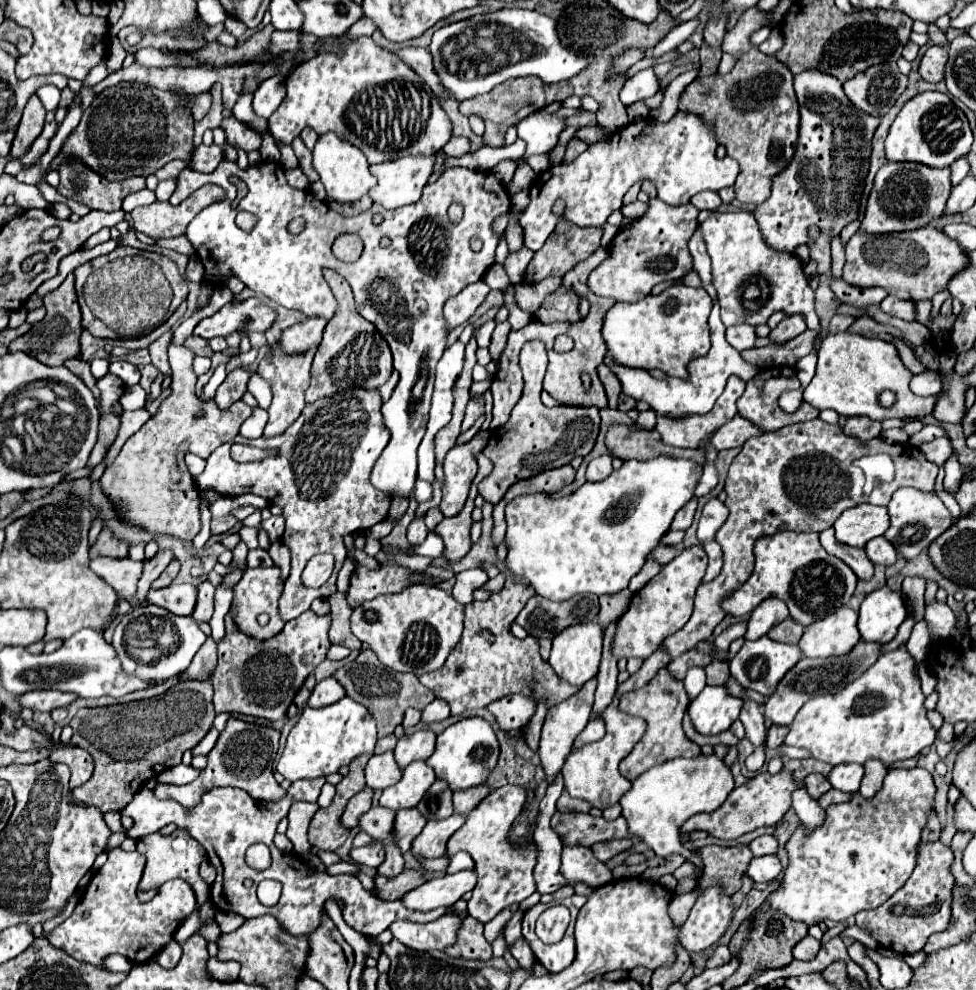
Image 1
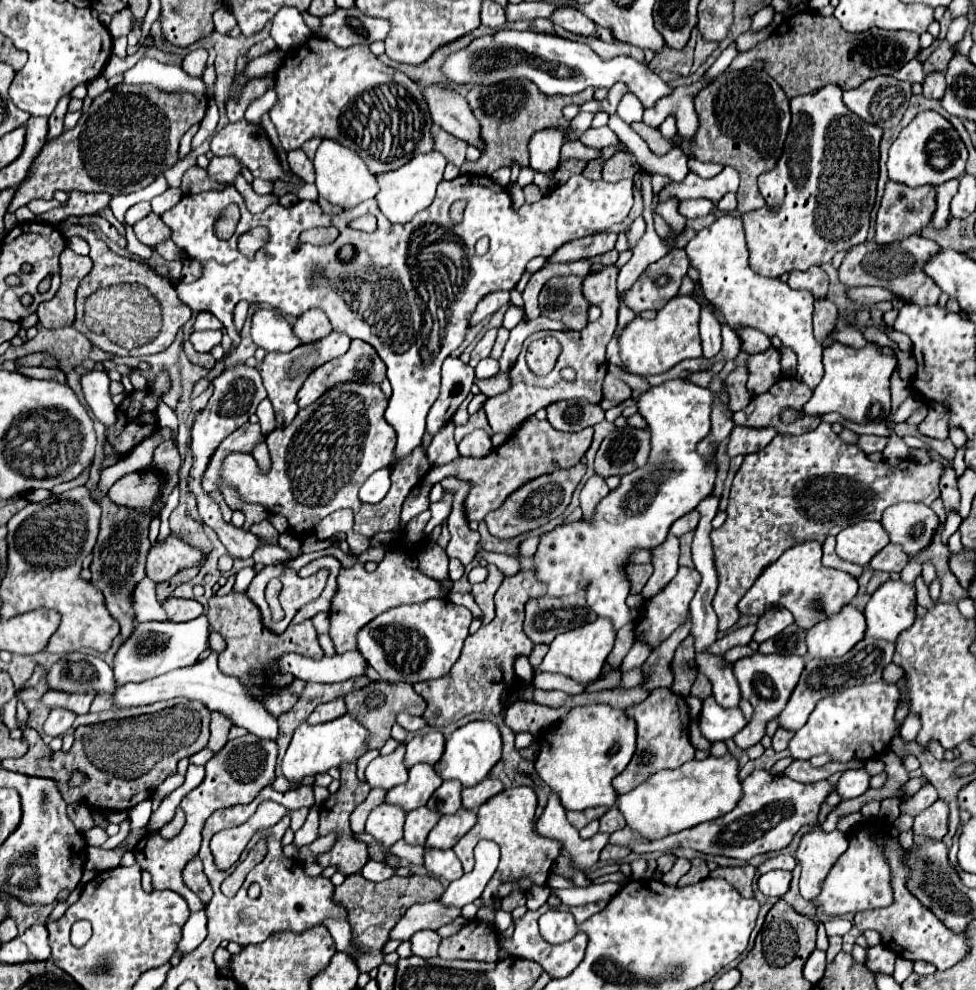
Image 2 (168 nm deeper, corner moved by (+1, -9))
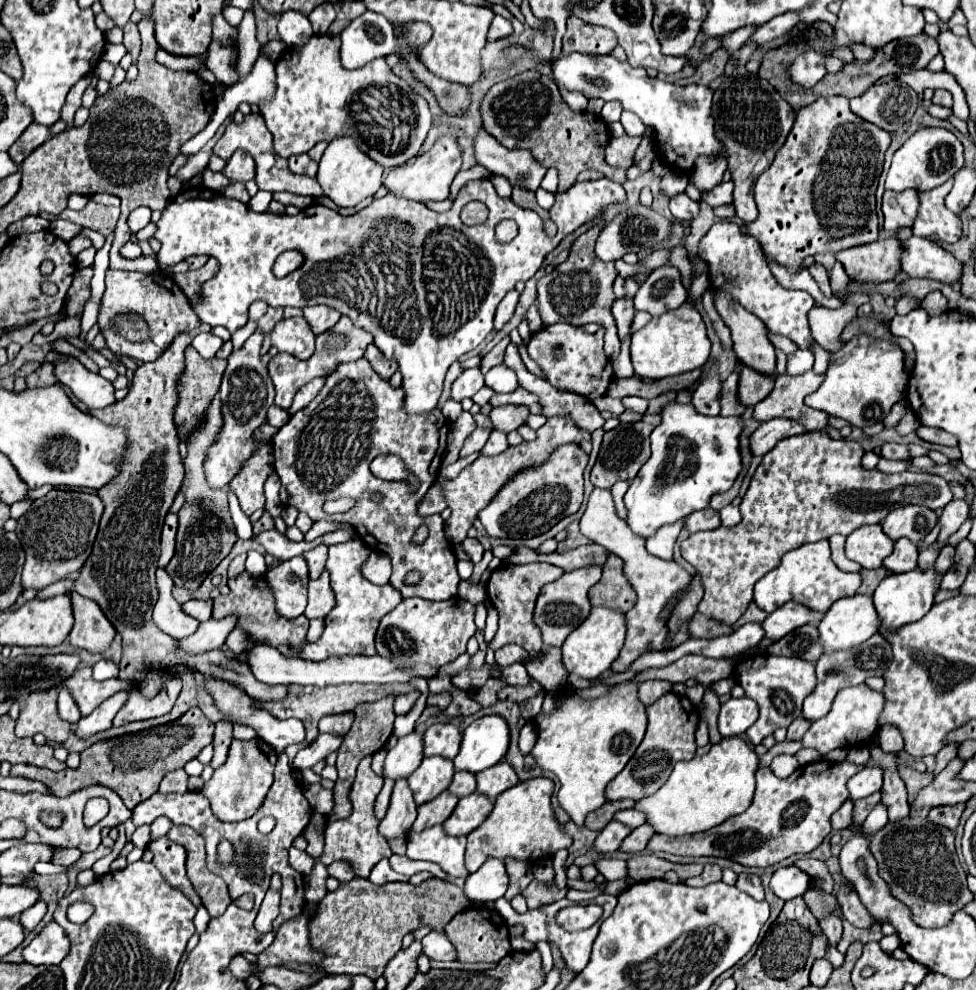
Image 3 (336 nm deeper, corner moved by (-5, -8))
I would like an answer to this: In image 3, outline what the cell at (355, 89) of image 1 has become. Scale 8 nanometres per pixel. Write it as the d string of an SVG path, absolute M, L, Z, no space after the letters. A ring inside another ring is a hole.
M314 35L304 47L286 49L276 61L276 95L270 103L260 105L260 113L274 135L274 151L280 157L310 151L318 141L352 137L360 151L384 169L400 167L414 159L432 127L428 101L418 95L402 77L394 75L384 59L374 59L366 67L348 71L340 65L340 37Z

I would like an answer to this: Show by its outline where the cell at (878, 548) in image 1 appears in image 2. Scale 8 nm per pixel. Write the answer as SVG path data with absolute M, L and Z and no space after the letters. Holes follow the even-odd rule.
M888 544L872 558L870 566L874 570L884 570L884 572L902 572L906 562L908 562L908 554L898 544Z

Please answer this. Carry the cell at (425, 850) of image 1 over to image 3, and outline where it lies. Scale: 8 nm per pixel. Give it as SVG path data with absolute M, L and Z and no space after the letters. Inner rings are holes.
M474 791L472 795L462 797L458 801L454 813L444 821L442 827L444 827L446 835L452 835L452 837L468 835L470 831L480 827L480 823L486 821L492 807L494 807L494 803L488 797Z

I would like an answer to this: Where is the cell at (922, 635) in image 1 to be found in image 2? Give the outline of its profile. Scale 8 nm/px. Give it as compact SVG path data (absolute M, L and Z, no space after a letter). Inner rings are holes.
M894 663L889 664L884 668L882 677L888 683L896 683L904 672L900 666L896 666Z

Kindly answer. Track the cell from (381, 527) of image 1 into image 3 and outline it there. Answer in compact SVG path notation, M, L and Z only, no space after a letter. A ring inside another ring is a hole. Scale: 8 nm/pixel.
M550 417L546 419L546 423L536 431L536 439L534 441L522 441L516 447L508 447L506 451L502 451L500 455L494 457L478 457L474 463L470 463L456 479L440 479L434 483L442 489L444 499L448 503L448 507L452 509L450 519L446 521L446 537L450 543L458 545L466 539L468 529L474 525L478 513L494 499L494 495L508 483L512 481L520 471L530 469L530 467L538 467L542 463L546 463L550 459L550 455L566 443L576 443L580 445L582 441L590 441L590 433L576 427L576 423L572 423L572 419L568 417Z

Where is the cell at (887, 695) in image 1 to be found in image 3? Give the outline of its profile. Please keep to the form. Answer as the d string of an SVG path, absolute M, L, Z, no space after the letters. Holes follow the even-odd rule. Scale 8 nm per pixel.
M866 683L838 691L830 713L812 723L812 727L802 737L802 745L816 749L820 755L826 755L834 749L870 747L874 745L876 735L880 731L880 711L882 709L884 709L884 693L870 689Z

